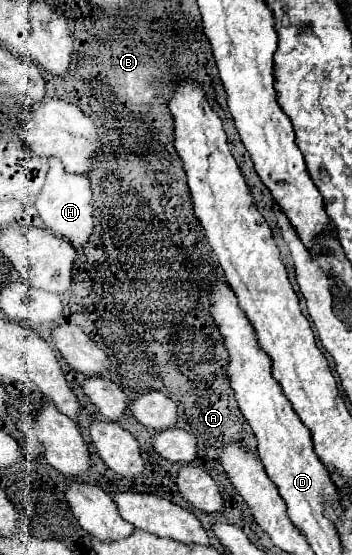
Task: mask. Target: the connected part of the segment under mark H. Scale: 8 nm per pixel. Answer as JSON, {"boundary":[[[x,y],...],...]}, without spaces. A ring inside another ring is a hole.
{"boundary":[[[51,158],[49,176],[47,176],[45,188],[39,194],[35,208],[51,232],[69,240],[75,248],[87,246],[87,242],[93,234],[93,228],[95,228],[95,204],[93,204],[93,190],[91,190],[89,178],[77,176],[77,174],[67,174],[63,170],[63,164],[59,160]]]}

